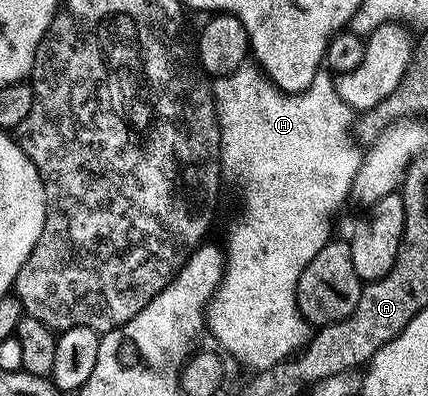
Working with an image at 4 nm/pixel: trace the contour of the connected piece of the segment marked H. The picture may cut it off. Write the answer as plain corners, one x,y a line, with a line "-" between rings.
245,63
240,68
228,73
225,77
217,77
212,81
212,93
216,97
216,117
220,121
220,160
225,166
233,165
240,172
240,181
244,184
244,193
248,198
244,201
244,214
240,222
232,229
228,237
228,262
224,265
224,278
212,290
212,300
206,306
208,329
214,335
216,344
229,358
233,357
240,365
245,365
248,371
259,371
274,367
283,361
286,355
291,355
301,348
306,341
306,322
300,315
296,305
296,288
302,271
306,271
306,263
322,251
322,247
330,239
330,233
324,226
328,213
332,213
344,200
349,200
352,184
360,170
362,149
354,136
354,110
336,94
336,83
333,74
327,71
317,71
310,87
294,93
285,93
276,88
252,63

